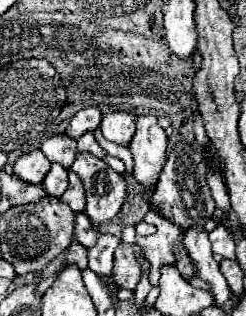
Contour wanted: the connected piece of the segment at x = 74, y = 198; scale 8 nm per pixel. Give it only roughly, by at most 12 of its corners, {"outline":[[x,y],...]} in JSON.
{"outline":[[69,171],[69,187],[61,199],[75,211],[85,211],[81,179]]}

